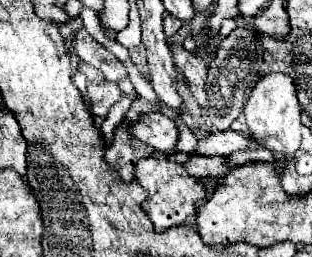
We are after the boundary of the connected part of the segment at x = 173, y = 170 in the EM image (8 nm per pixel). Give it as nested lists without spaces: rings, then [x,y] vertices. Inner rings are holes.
[[[147,157],[141,159],[135,167],[135,181],[147,189],[147,199],[143,201],[143,211],[149,215],[155,231],[165,231],[169,227],[183,225],[195,217],[195,203],[205,199],[205,187],[199,179],[187,175],[183,165],[171,163],[165,157]]]

